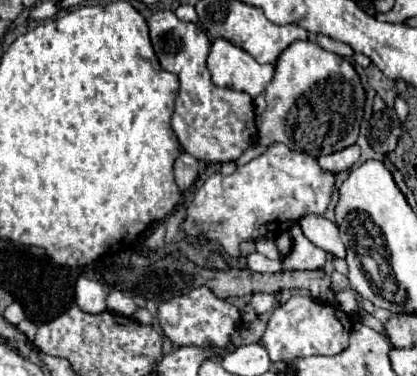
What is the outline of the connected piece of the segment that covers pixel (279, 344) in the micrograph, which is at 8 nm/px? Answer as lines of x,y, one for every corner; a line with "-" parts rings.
294,295
284,305
274,309
268,329
264,333
264,347
272,359
296,359
310,355
338,355
348,345
348,331
338,319
338,313
332,305
314,301
312,297

